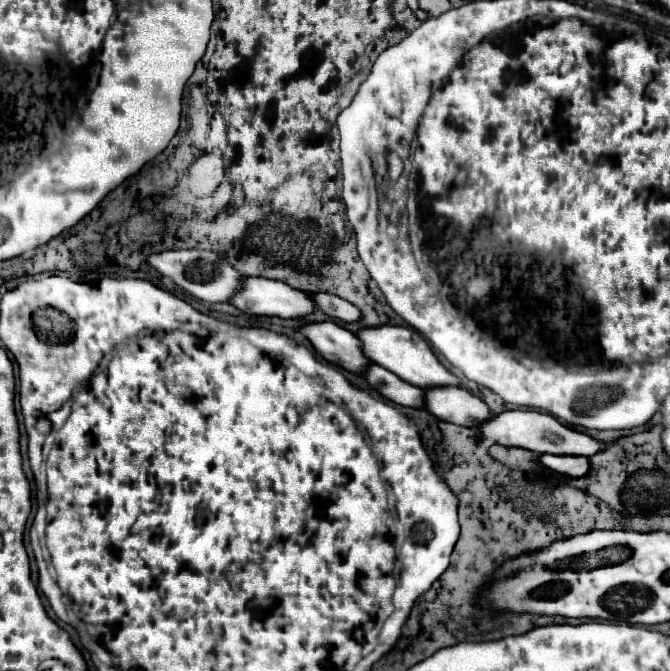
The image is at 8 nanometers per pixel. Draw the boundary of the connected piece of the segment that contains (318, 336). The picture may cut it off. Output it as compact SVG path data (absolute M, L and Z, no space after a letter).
M310 322L304 324L300 332L310 340L316 352L334 366L348 372L360 372L370 364L360 352L358 338L334 322Z

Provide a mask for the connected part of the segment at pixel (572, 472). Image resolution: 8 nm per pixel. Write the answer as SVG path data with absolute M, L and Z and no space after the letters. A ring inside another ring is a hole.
M540 454L538 464L542 468L548 468L552 472L558 472L562 476L580 478L588 472L588 458L584 456L552 456L552 454Z

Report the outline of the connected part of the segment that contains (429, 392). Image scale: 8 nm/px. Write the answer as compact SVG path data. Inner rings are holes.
M432 386L424 388L426 410L438 420L458 426L476 426L490 418L488 406L472 392L458 386Z

